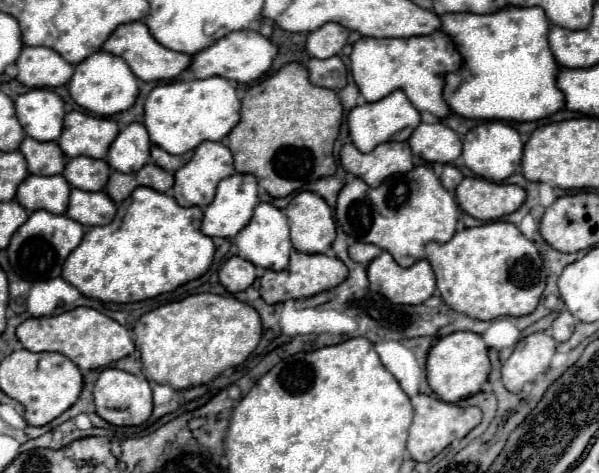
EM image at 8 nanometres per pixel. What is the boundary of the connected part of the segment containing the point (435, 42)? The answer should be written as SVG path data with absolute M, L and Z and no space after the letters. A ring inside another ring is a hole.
M436 31L424 37L408 37L408 39L374 39L362 37L354 43L350 55L352 77L364 95L366 101L380 101L388 93L400 89L412 101L412 105L422 113L428 111L438 119L450 115L450 107L442 97L442 89L446 83L446 73L460 71L462 55L456 49L456 43L444 31Z

